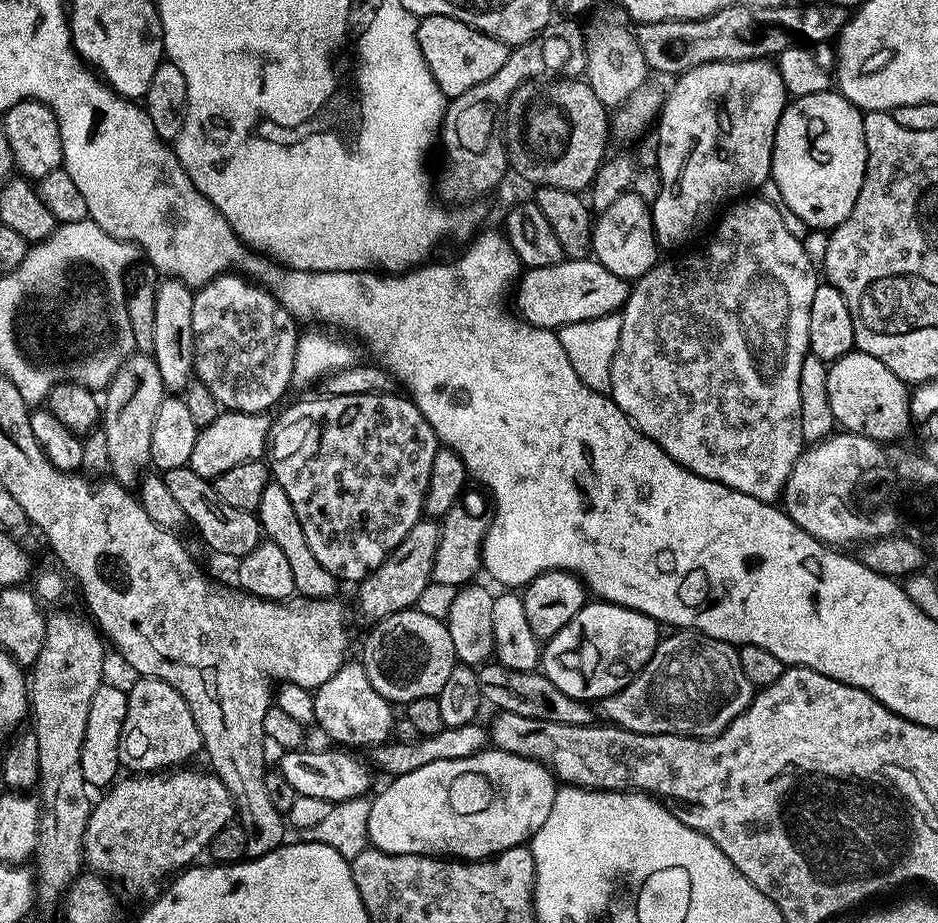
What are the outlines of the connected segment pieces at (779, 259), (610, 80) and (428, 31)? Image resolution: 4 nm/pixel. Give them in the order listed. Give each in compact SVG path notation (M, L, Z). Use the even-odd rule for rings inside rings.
M752 194L747 198L737 199L728 210L716 228L716 237L701 252L692 252L689 256L678 257L677 260L661 259L631 285L628 300L619 313L622 330L618 338L618 350L610 366L610 395L613 402L636 425L636 429L644 436L649 436L658 446L662 446L662 450L666 450L666 454L670 454L670 458L674 458L683 468L698 474L704 480L725 484L736 492L750 494L750 498L758 498L770 504L781 499L790 478L790 470L794 470L794 462L798 462L800 453L806 447L806 441L802 438L798 378L802 374L804 357L809 355L810 302L814 302L818 268L806 254L803 239L790 234L783 221L783 211L764 200L761 195Z
M616 2L603 4L591 9L587 17L588 24L586 23L584 28L584 76L590 90L594 90L595 96L598 97L598 102L602 102L609 110L618 110L626 101L632 99L637 90L649 83L650 69L638 46L638 38L628 11Z
M442 14L423 17L417 23L416 33L422 58L426 60L430 74L434 74L434 82L438 82L446 98L466 94L466 90L478 86L478 82L486 82L486 78L498 74L510 51L509 45L503 44L498 38L466 22L458 22L458 18L450 18Z

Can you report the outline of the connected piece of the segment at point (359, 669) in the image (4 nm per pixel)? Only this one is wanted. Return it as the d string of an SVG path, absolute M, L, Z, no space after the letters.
M345 662L332 678L326 678L326 682L322 682L322 686L314 692L315 723L320 724L321 730L336 746L368 750L385 743L393 735L392 712L393 705L382 698L374 686L370 686L370 678L366 678L366 670L359 662Z

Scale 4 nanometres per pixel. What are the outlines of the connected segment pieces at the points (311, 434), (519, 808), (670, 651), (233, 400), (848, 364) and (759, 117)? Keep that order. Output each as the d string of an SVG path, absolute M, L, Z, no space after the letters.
M358 393L345 396L318 395L317 400L300 400L292 404L277 420L270 424L270 476L282 490L286 490L286 498L290 498L290 506L294 506L294 514L298 514L298 522L302 526L302 534L306 538L306 546L310 546L310 554L330 570L330 574L336 576L337 581L353 580L359 582L365 580L381 562L391 554L410 534L410 530L422 519L424 511L424 499L430 482L430 466L434 466L434 454L438 447L436 432L426 422L422 410L411 398L404 394L388 393Z
M495 746L470 758L418 766L418 770L387 783L370 806L369 845L392 854L447 854L465 862L487 860L499 852L527 845L536 835L537 826L550 818L558 787L546 765L518 754L506 755Z
M676 630L671 634L661 639L650 662L626 687L599 701L599 715L609 725L638 734L717 736L746 710L754 695L750 679L742 672L738 651L703 632Z
M243 274L216 276L209 284L195 289L193 325L194 376L210 390L210 394L214 394L214 398L218 398L221 409L264 414L287 394L288 388L293 387L298 324L267 288Z
M853 350L828 364L826 394L830 396L830 410L837 425L845 432L853 432L877 442L896 440L908 432L910 425L910 392L878 358Z
M768 58L703 64L675 77L673 84L676 85L663 97L655 125L654 167L660 172L661 189L658 190L657 200L650 204L656 241L664 250L686 243L707 222L712 208L719 204L727 205L758 190L770 179L778 122L784 113L784 105L790 100L779 70Z

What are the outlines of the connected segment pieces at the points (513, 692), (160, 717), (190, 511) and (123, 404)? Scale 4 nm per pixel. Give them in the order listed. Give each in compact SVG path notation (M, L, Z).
M485 662L479 665L476 677L483 703L493 704L493 709L510 714L522 714L522 718L562 722L566 726L597 723L598 716L591 703L570 698L570 694L562 694L562 690L558 690L558 686L554 686L554 682L550 682L550 678L544 675L543 671L510 670L495 662Z
M141 676L136 685L127 693L126 718L122 722L122 738L118 742L121 769L132 774L156 774L161 770L183 765L180 764L183 760L188 760L195 752L201 751L202 741L198 734L198 726L194 722L194 714L190 714L190 706L186 706L182 694L178 694L174 686L153 676Z
M190 467L175 468L163 473L162 477L167 489L170 490L171 497L182 506L187 523L193 524L200 531L201 538L214 551L221 552L224 556L241 558L262 541L262 529L256 513L234 510L234 506L222 502L222 498L218 498L215 483L209 477L194 474L194 470Z
M132 354L120 363L114 378L102 392L102 427L106 434L106 450L110 450L111 479L125 486L135 485L141 479L142 470L150 464L154 417L165 398L162 374L158 374L158 366L151 355Z

